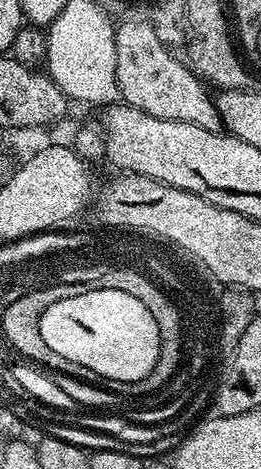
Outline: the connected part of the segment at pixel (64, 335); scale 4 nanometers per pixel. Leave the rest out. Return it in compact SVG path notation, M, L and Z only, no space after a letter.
M94 289L76 297L64 298L48 306L39 320L39 341L50 352L63 356L70 364L79 364L106 380L129 382L140 380L156 362L160 350L158 320L148 314L148 306L141 295L133 296L133 291L116 289Z

